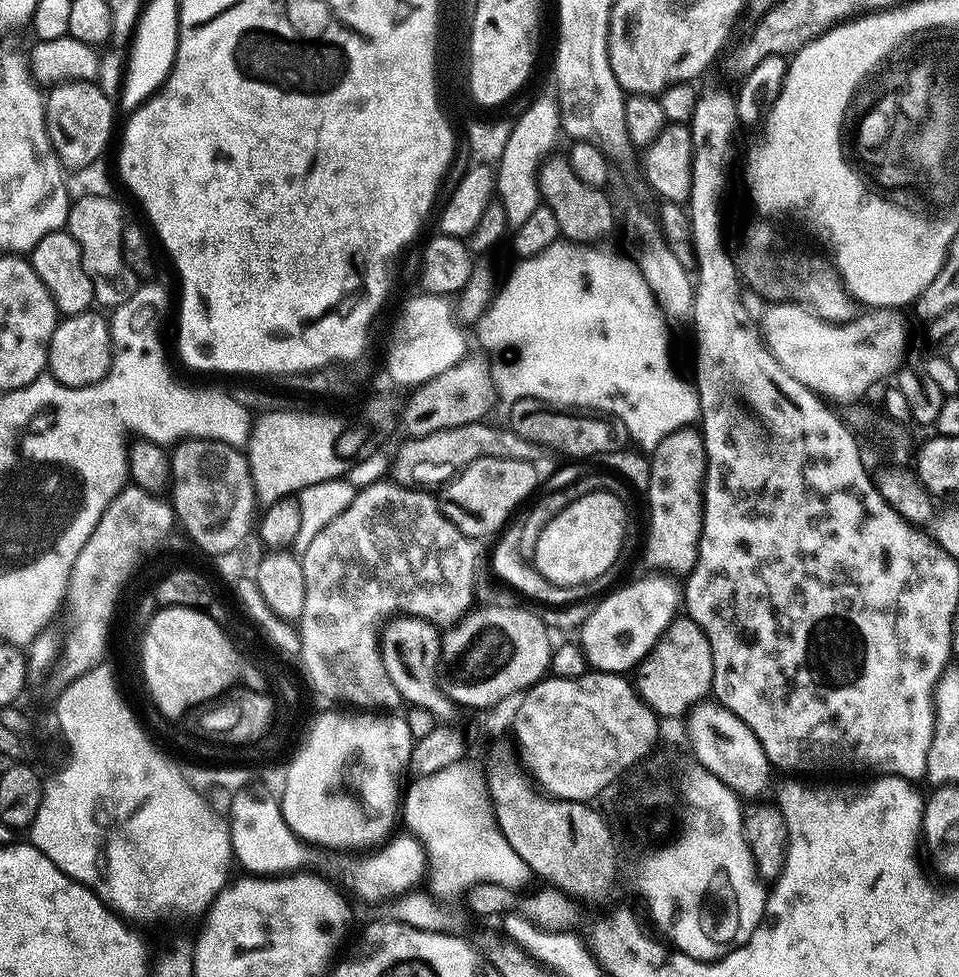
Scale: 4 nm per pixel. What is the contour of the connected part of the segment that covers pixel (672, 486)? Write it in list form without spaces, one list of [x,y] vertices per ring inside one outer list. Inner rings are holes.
[[[692,428],[680,429],[670,434],[650,452],[650,486],[646,493],[648,499],[648,537],[642,540],[642,552],[648,559],[649,569],[664,574],[687,574],[696,564],[702,534],[704,517],[704,474],[708,471],[708,459],[704,453],[704,437]]]

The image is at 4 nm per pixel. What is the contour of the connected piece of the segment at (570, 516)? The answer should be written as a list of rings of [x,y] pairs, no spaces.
[[[609,492],[586,494],[586,498],[578,498],[578,502],[570,502],[570,506],[566,506],[566,510],[559,512],[542,530],[532,555],[534,567],[542,577],[558,587],[578,586],[606,574],[618,558],[619,551],[622,550],[623,538],[630,528],[628,512],[624,507],[626,507],[625,501],[619,500]]]

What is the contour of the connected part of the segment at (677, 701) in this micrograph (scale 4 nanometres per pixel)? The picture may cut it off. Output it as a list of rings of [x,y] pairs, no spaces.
[[[687,614],[677,615],[672,625],[660,635],[660,641],[634,669],[637,695],[652,708],[657,717],[680,716],[709,699],[714,678],[714,658],[706,634]]]

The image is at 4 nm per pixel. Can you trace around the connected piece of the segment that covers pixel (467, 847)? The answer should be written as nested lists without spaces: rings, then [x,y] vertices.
[[[461,762],[438,770],[438,774],[415,777],[402,796],[402,824],[423,844],[430,880],[432,876],[434,883],[444,884],[446,891],[484,886],[480,884],[496,886],[500,880],[520,883],[530,874],[526,862],[514,854],[514,846],[500,833],[485,787],[466,764]]]

